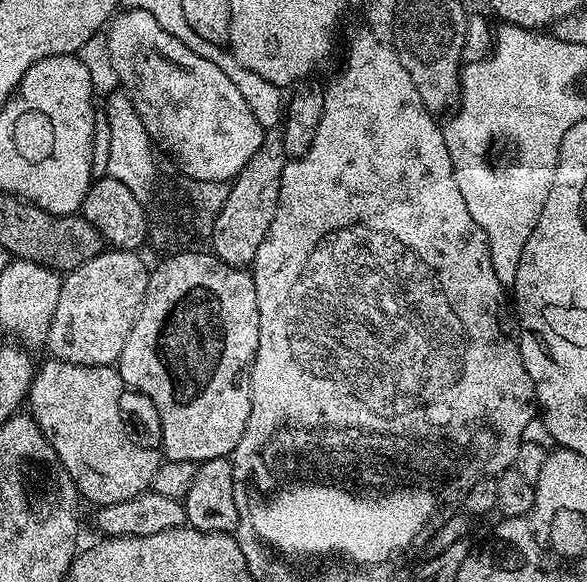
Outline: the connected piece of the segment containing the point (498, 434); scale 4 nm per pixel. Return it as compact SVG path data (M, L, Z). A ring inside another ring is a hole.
M361 30L361 32L359 32L359 33L357 33L357 34L356 34L356 36L355 36L355 37L353 37L353 38L352 38L352 40L351 40L351 41L349 41L349 42L348 42L348 44L347 44L347 61L345 61L345 62L344 62L344 64L343 64L343 69L341 69L341 70L340 70L340 72L339 72L339 77L337 77L337 78L336 78L336 80L335 80L335 81L333 81L333 82L332 82L332 84L331 84L331 85L329 85L329 86L328 86L328 85L326 85L326 88L325 88L325 91L324 91L324 93L323 93L323 113L322 113L322 114L321 114L321 126L317 126L317 135L315 135L315 136L314 136L314 138L313 138L313 146L309 146L309 154L305 154L305 155L304 155L304 156L297 156L297 157L294 157L294 158L291 158L291 159L288 159L288 162L287 162L287 165L286 165L286 166L285 166L285 170L284 170L284 171L283 171L283 173L282 173L282 174L281 174L281 190L280 190L280 191L279 191L279 209L278 209L278 210L277 210L277 214L276 214L276 215L275 215L275 217L274 217L274 218L273 218L273 222L272 222L272 223L271 223L271 225L270 225L270 226L269 226L269 230L268 230L268 231L267 231L267 233L266 233L266 234L265 234L265 242L261 242L261 250L257 250L257 254L256 254L256 255L255 255L255 262L254 262L254 265L253 265L253 275L254 275L254 278L255 278L255 285L256 285L256 286L257 286L257 310L258 310L258 311L259 311L259 341L258 341L258 342L257 342L257 354L256 354L256 355L255 355L255 361L254 361L254 362L253 362L253 366L252 366L252 367L251 367L251 409L250 409L250 410L249 410L249 422L248 422L248 423L247 423L247 425L246 425L246 426L245 426L245 434L241 434L241 440L242 440L242 441L243 441L243 444L240 444L240 442L237 442L237 446L236 446L236 447L235 447L235 448L243 448L243 449L244 449L244 450L245 450L245 452L246 452L246 453L247 453L247 468L243 468L243 477L242 477L242 478L240 478L240 480L238 480L238 481L237 481L237 495L238 495L238 498L239 498L239 519L240 519L240 521L241 521L241 522L242 522L242 523L243 523L243 524L244 524L244 525L245 525L245 526L246 526L246 527L248 527L248 528L252 528L252 529L253 529L253 530L255 530L255 529L256 529L256 528L257 528L257 524L255 524L255 516L257 516L257 514L259 514L259 510L269 510L269 508L271 508L271 504L275 504L275 502L279 502L279 500L283 500L283 498L287 498L287 496L289 496L289 494L295 494L295 492L301 492L301 490L307 490L307 558L317 558L317 556L331 556L331 555L333 555L333 554L334 554L334 552L340 552L340 554L341 554L341 555L343 555L343 556L348 556L348 558L349 558L349 559L351 559L351 560L355 560L355 561L351 561L351 562L354 562L354 563L355 563L355 564L356 564L356 565L359 565L359 566L370 566L370 565L372 565L372 564L386 564L386 563L388 563L388 562L391 562L391 561L394 561L394 559L393 559L393 558L394 558L394 556L395 556L395 555L397 555L397 554L398 554L398 552L399 552L399 551L401 551L401 550L402 550L402 548L407 548L407 547L409 547L409 546L410 546L410 544L411 544L411 543L413 543L413 542L414 542L414 540L415 540L415 539L417 539L417 538L418 538L418 536L419 536L419 531L421 531L421 530L422 530L422 528L423 528L423 527L425 527L425 526L426 526L426 525L427 525L427 524L428 524L428 523L429 523L429 522L430 522L430 520L431 520L431 518L432 518L432 517L433 517L433 516L434 516L434 515L435 515L435 514L436 514L436 512L437 512L437 510L438 510L438 509L439 509L439 508L441 508L441 507L443 507L443 506L444 506L444 505L445 505L445 504L447 504L447 503L449 503L449 502L450 502L450 500L451 500L451 498L455 498L455 497L456 497L456 499L458 499L458 498L459 498L459 497L460 497L460 496L461 496L461 495L462 495L462 492L463 492L463 489L466 489L466 488L467 488L467 487L468 487L468 486L469 486L469 485L470 485L470 484L472 484L472 483L475 483L475 482L477 482L477 481L479 481L479 480L482 480L482 479L484 479L484 478L485 478L485 477L486 477L486 476L487 476L487 475L488 475L488 474L500 474L500 473L502 473L502 472L504 472L504 471L506 471L506 470L507 470L507 469L510 469L510 468L511 468L511 467L512 467L512 465L514 465L514 462L515 462L515 459L516 459L516 458L517 458L517 450L518 450L518 449L519 449L519 447L521 447L521 446L522 446L522 445L523 445L523 431L524 431L524 430L525 430L525 426L529 426L529 422L530 422L530 421L531 421L531 420L534 420L534 419L536 419L536 416L537 416L537 401L536 401L536 399L535 399L535 387L534 387L534 386L533 386L533 382L532 382L532 381L531 381L531 379L530 379L530 378L529 378L529 374L528 374L528 373L527 373L527 371L526 371L526 370L525 370L525 362L524 362L524 361L523 361L523 359L522 359L522 358L521 358L521 354L520 354L520 353L519 353L519 345L518 345L518 343L516 343L516 341L515 341L515 340L514 340L514 339L512 339L512 337L511 337L511 336L510 336L510 335L507 335L507 334L505 334L505 333L502 333L502 332L501 332L501 329L500 329L500 325L501 325L501 322L500 322L500 317L501 317L501 311L499 311L499 299L501 299L501 298L502 298L502 296L503 296L503 292L505 292L505 288L504 288L504 285L502 285L502 284L500 284L500 282L499 282L499 279L498 279L498 278L497 278L497 274L493 274L493 266L492 266L492 265L491 265L491 255L490 255L490 254L489 254L489 242L488 242L488 241L487 241L487 235L486 235L486 234L485 234L485 230L481 230L481 226L477 226L477 222L476 222L476 221L475 221L475 219L474 219L474 218L473 218L473 214L469 214L469 206L465 206L465 198L461 198L461 186L457 186L457 178L456 178L456 177L455 177L455 171L454 171L454 170L453 170L453 162L452 162L452 161L451 161L451 159L450 159L450 158L449 158L449 150L448 150L448 149L447 149L447 147L446 147L446 146L445 146L445 138L444 138L444 137L443 137L443 130L442 130L442 127L441 127L441 124L440 124L440 121L438 121L438 122L437 122L437 121L435 121L435 120L438 120L438 119L436 119L436 117L435 117L435 116L434 116L434 115L433 115L433 114L432 114L432 112L431 112L431 111L429 111L429 109L427 109L427 107L426 107L426 106L425 106L425 102L421 102L421 94L417 94L417 86L413 86L413 78L409 78L409 70L405 70L405 66L401 66L401 58L400 58L400 57L399 57L399 56L398 56L398 54L397 54L397 53L396 53L396 52L395 52L395 50L394 50L394 47L392 47L392 45L385 45L385 44L384 44L384 43L380 43L380 42L377 42L377 40L376 40L376 39L375 39L375 37L374 37L374 36L373 36L373 34L372 34L372 33L371 33L371 32L369 32L369 31L368 31L368 30ZM283 420L299 420L299 424L307 424L307 442L305 442L305 440L299 440L299 442L297 442L297 438L295 438L295 444L293 444L293 438L291 438L291 436L289 436L289 434L287 434L287 436L279 436L279 434L275 434L275 436L273 436L273 438L269 438L269 440L267 440L267 442L265 442L265 444L259 444L259 440L263 440L263 436L267 436L267 432L271 432L271 428L275 428L275 424L283 424Z

